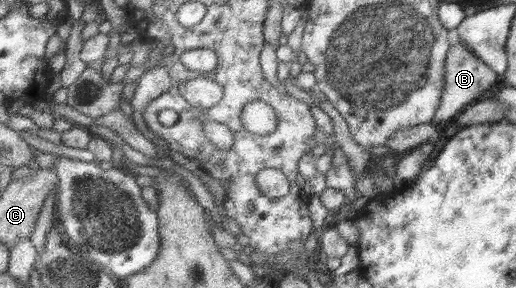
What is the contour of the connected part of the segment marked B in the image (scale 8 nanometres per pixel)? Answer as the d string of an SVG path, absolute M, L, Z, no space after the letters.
M460 40L454 45L450 45L444 63L444 83L442 87L442 95L440 95L438 107L431 120L434 123L449 121L455 119L456 115L461 112L465 106L472 104L480 99L480 95L484 91L496 83L498 75L494 73L486 64L474 56L474 53L467 49Z

